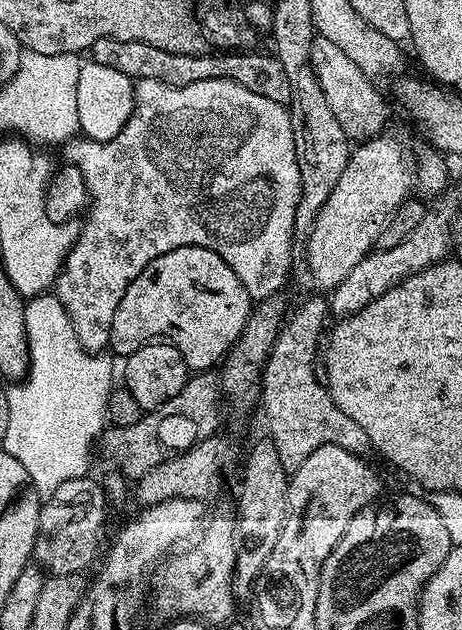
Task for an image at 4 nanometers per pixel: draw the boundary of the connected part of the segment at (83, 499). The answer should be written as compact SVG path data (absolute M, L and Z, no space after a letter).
M86 476L72 478L56 486L56 490L45 497L40 510L33 559L51 576L85 573L85 568L94 559L99 559L100 549L103 547L102 535L106 532L108 505L106 491L101 483L97 479L90 479Z

